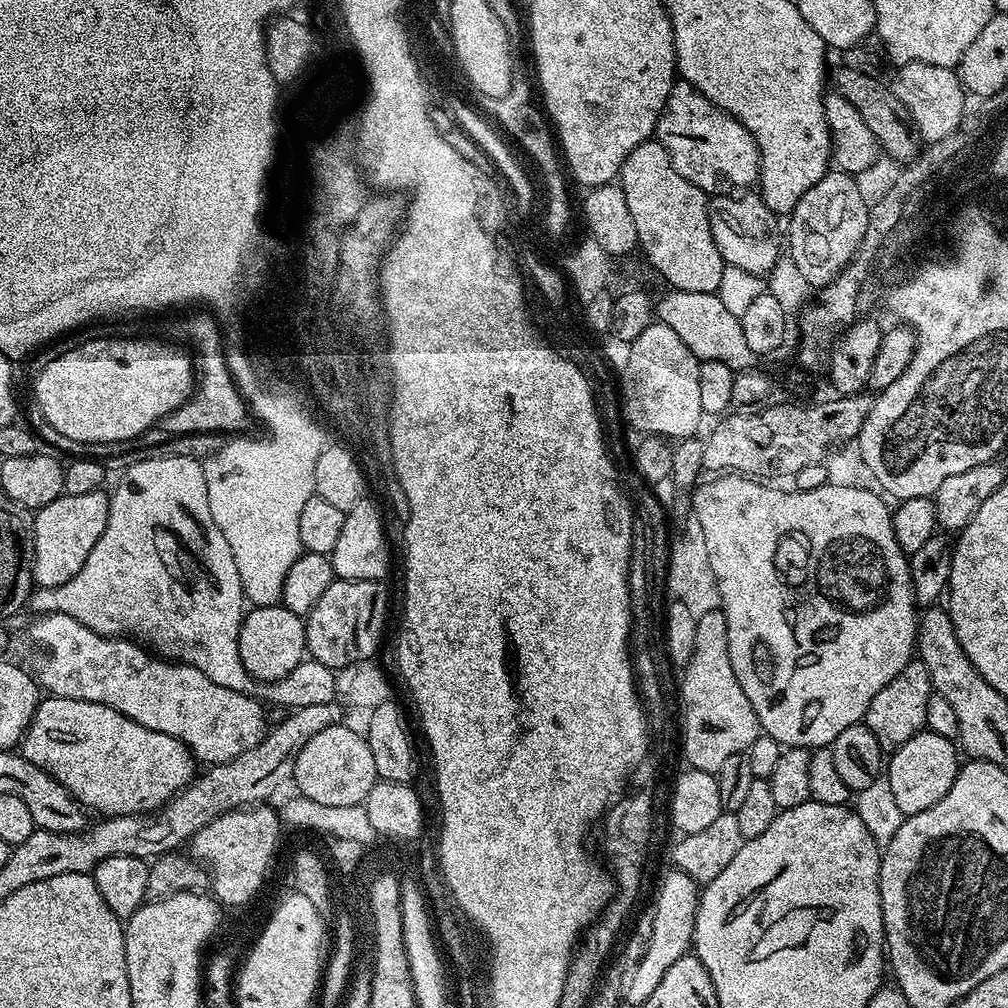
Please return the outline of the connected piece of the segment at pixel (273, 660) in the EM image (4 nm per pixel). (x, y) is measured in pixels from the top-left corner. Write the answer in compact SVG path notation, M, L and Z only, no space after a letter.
M271 604L265 608L253 607L245 615L240 624L240 630L236 633L238 638L238 654L242 658L242 666L255 680L267 682L269 680L281 680L290 675L294 666L298 666L306 656L306 634L304 633L305 617L286 610L280 604Z

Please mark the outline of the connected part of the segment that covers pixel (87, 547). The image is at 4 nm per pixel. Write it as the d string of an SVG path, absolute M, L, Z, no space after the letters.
M101 490L90 494L62 495L54 502L39 509L34 516L34 562L32 563L32 579L39 587L53 588L62 586L73 580L82 570L82 562L90 558L90 550L94 550L94 542L102 538L106 530L106 522L110 514L110 496L107 491Z

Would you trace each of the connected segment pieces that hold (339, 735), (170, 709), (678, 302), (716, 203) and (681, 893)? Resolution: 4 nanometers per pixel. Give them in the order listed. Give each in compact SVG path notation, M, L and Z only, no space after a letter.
M341 722L322 730L322 734L314 734L314 738L302 746L302 754L298 754L296 759L295 791L321 806L363 804L378 779L374 770L374 754L370 754L367 739L346 725Z
M50 612L37 620L28 636L40 647L34 679L45 693L110 706L150 730L178 738L208 766L230 762L264 739L266 708L255 696L226 690L189 664L154 658L131 639L98 634L73 616Z
M665 291L665 296L655 301L654 312L659 323L670 326L699 361L724 362L734 373L746 372L757 363L758 357L750 350L742 334L740 317L730 314L722 306L722 298L715 292Z
M740 190L736 196L716 194L708 201L710 234L718 254L722 254L725 265L730 268L746 270L761 278L775 266L782 256L782 236L776 233L777 213L770 211L766 202L752 190Z
M671 871L665 874L664 881L656 892L656 909L652 912L652 933L646 936L645 952L635 961L636 969L633 970L632 977L627 977L622 999L625 1005L639 1006L646 1002L646 998L650 998L654 990L658 990L662 974L666 974L666 970L670 970L670 966L674 966L678 958L689 955L692 948L696 911L700 905L698 884L684 872Z

